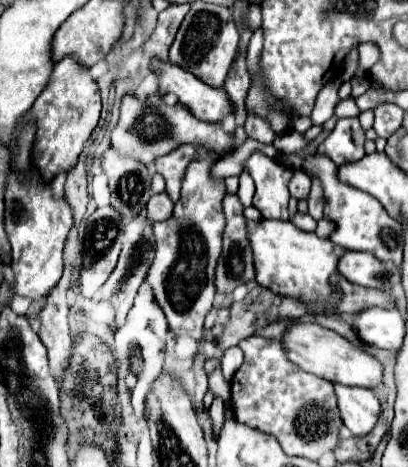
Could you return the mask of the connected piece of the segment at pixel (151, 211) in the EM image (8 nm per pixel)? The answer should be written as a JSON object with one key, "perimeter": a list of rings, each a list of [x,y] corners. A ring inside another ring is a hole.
{"perimeter":[[[156,193],[150,197],[148,201],[148,219],[154,223],[154,221],[164,221],[172,215],[172,199],[168,197],[168,193]]]}

